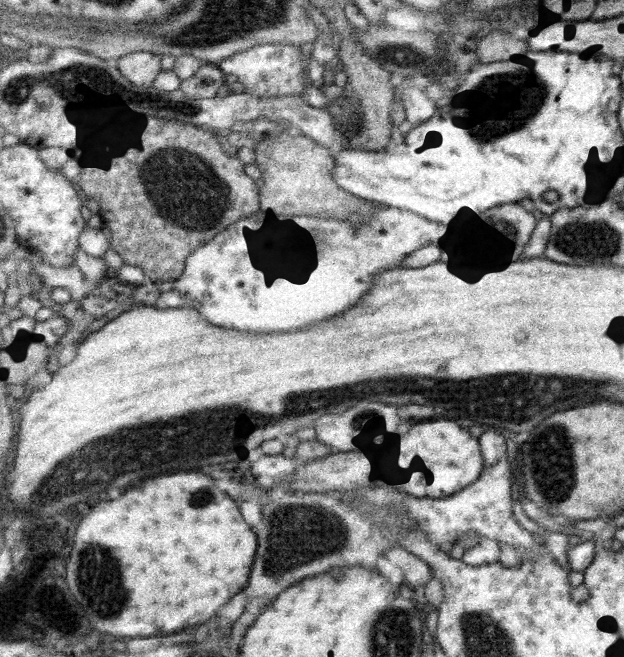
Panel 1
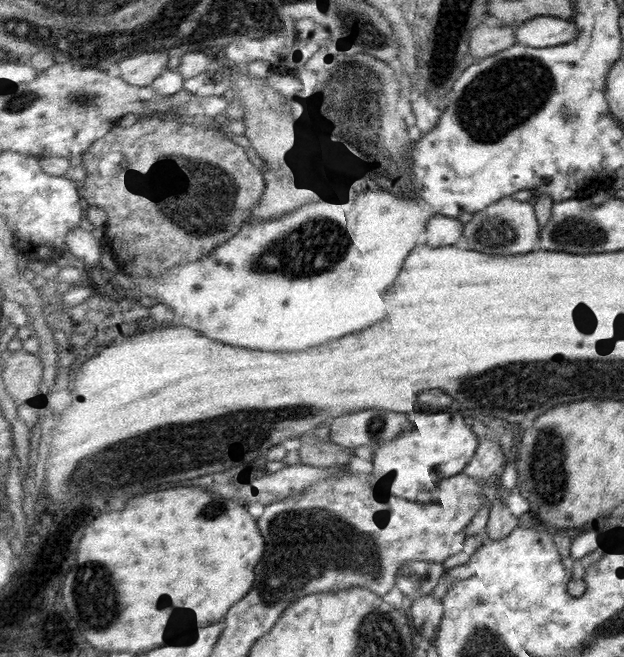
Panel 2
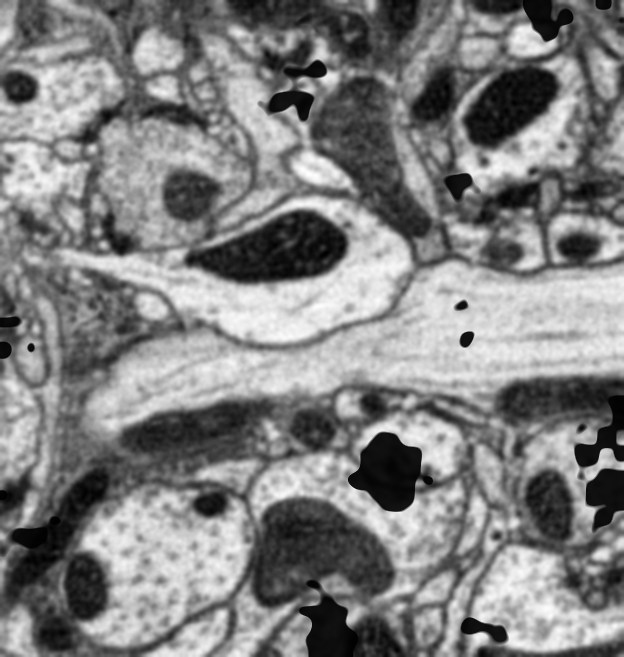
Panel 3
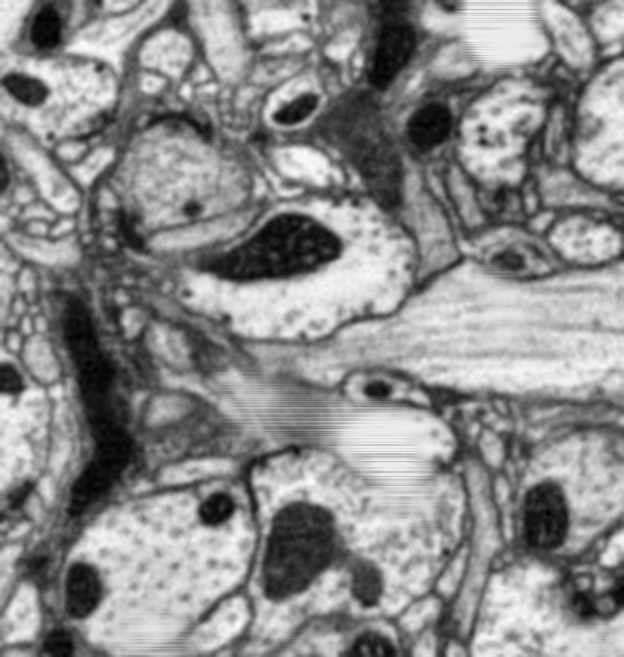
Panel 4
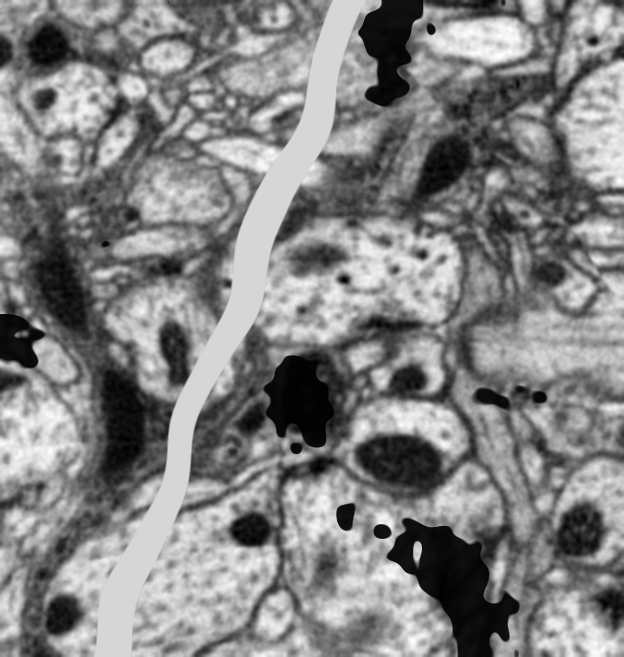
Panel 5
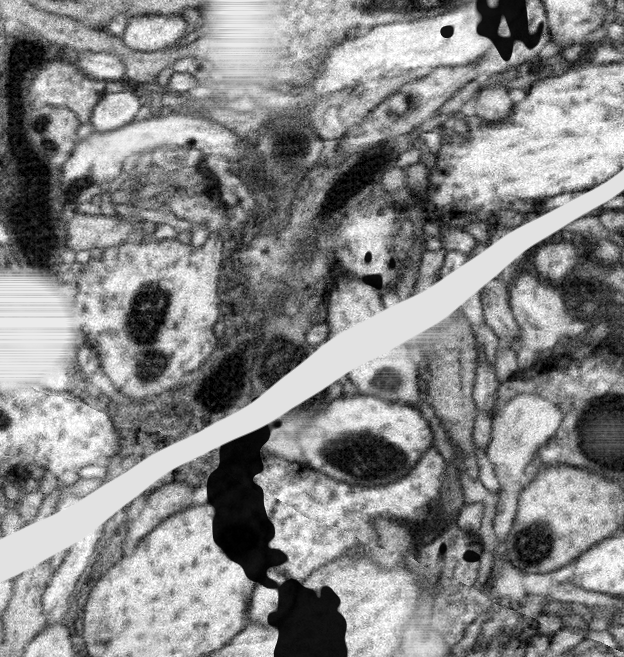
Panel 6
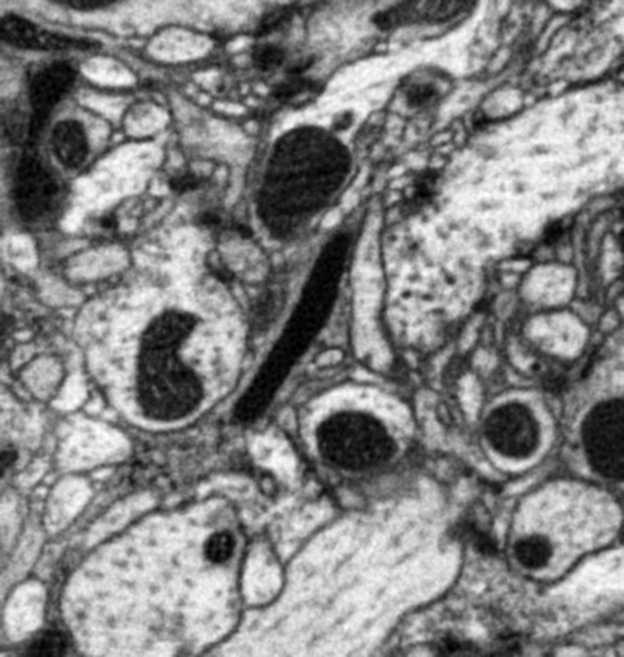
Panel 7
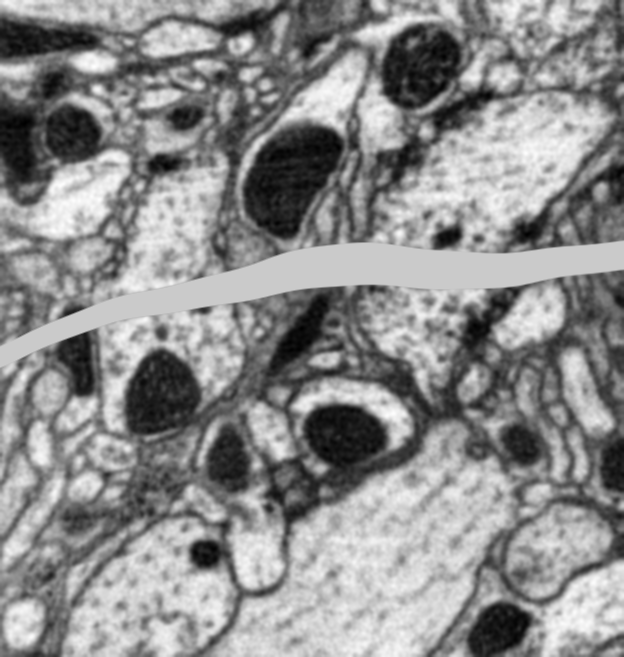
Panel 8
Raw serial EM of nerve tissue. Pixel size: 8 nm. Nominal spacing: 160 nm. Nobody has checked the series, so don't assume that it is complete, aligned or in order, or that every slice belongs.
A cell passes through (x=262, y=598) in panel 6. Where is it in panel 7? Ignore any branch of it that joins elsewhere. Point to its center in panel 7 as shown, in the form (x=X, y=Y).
(x=263, y=578)

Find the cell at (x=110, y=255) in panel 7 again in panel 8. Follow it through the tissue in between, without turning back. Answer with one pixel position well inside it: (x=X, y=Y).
(x=87, y=257)

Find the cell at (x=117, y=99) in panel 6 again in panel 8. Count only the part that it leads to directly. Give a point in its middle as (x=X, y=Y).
(x=150, y=100)

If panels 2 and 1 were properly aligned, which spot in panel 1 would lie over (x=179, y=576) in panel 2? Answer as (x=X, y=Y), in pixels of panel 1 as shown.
(x=175, y=568)

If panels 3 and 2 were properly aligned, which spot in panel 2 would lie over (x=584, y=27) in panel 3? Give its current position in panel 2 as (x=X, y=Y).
(x=582, y=22)

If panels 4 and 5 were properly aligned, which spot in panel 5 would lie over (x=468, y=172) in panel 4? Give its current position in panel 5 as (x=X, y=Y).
(x=499, y=182)

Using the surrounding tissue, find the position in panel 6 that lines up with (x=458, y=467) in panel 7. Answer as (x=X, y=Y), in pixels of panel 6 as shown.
(x=461, y=471)

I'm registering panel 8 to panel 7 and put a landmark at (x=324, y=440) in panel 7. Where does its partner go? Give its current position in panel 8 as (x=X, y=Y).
(x=324, y=435)

